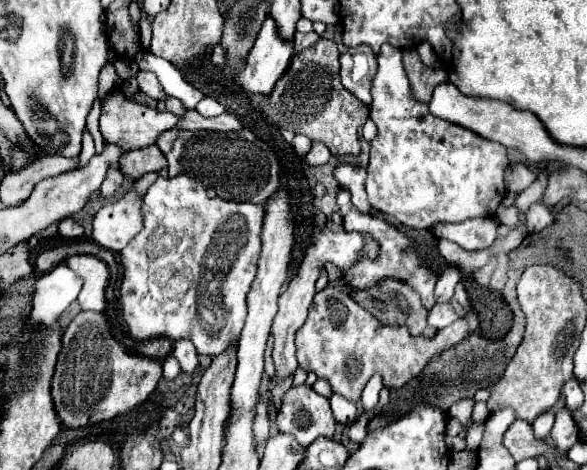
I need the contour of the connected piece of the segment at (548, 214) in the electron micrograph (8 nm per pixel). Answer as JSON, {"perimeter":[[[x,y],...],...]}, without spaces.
{"perimeter":[[[542,199],[536,201],[526,213],[526,228],[529,233],[541,231],[550,227],[552,223],[554,223],[554,215],[550,207],[542,203]]]}

